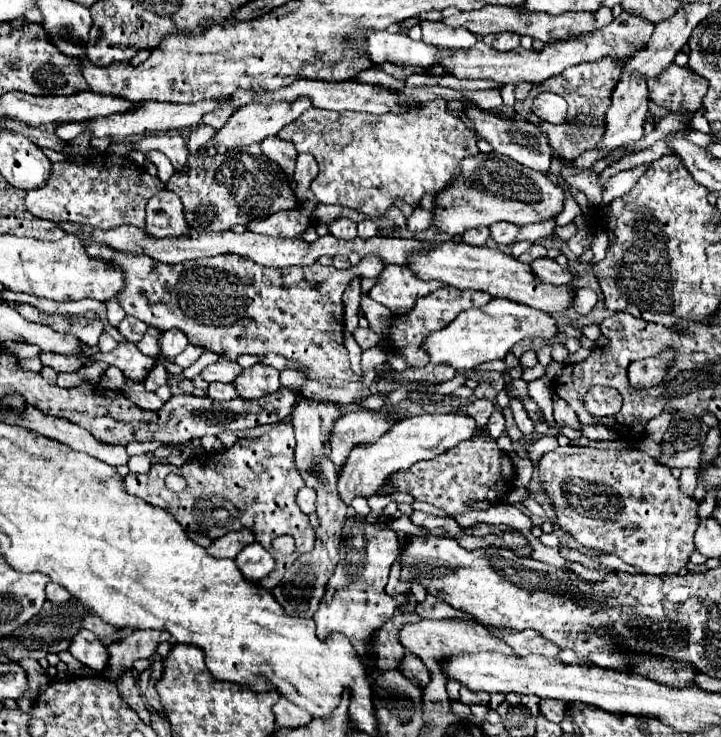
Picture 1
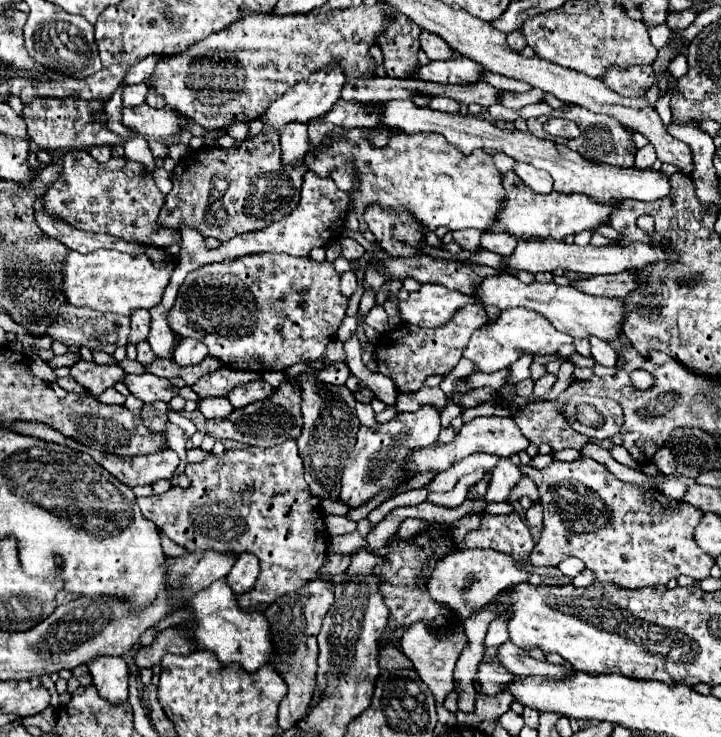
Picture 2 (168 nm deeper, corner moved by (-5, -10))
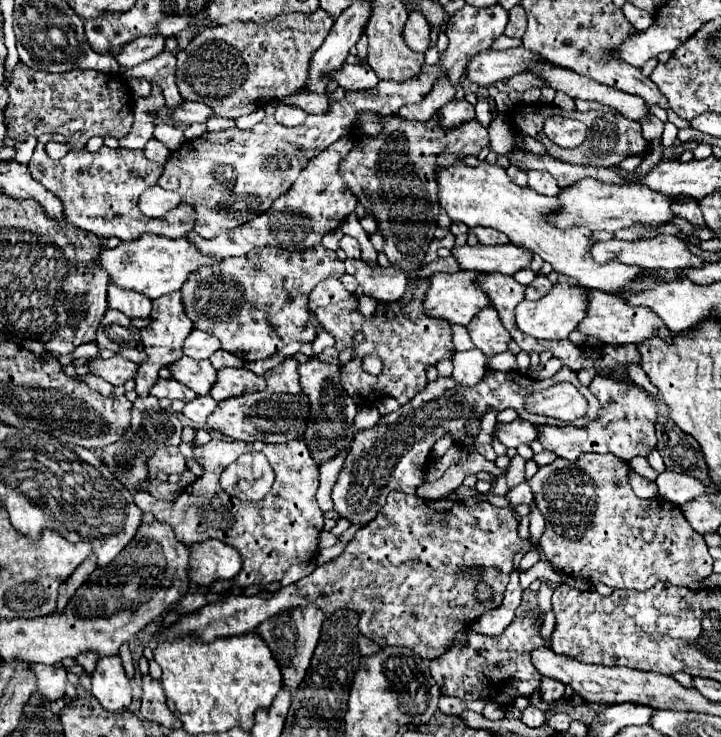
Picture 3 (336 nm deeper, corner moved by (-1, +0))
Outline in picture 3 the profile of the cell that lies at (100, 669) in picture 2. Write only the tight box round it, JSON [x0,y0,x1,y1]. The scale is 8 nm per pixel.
[92,656,132,712]

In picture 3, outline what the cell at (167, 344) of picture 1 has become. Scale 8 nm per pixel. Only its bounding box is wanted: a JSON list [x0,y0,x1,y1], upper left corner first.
[182,328,220,360]

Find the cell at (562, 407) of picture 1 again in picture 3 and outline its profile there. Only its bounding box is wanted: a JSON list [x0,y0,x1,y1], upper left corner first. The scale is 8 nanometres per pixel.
[628,470,658,498]

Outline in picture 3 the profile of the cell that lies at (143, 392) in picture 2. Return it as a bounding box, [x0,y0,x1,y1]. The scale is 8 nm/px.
[150,378,196,402]

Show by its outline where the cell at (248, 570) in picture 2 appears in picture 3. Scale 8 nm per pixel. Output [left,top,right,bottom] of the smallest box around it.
[190,540,242,586]

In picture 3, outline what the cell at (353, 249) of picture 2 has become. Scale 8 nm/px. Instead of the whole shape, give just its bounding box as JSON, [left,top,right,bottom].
[340,236,360,258]

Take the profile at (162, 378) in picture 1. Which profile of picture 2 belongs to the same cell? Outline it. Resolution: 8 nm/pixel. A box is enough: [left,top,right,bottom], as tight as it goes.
[140,402,168,438]

